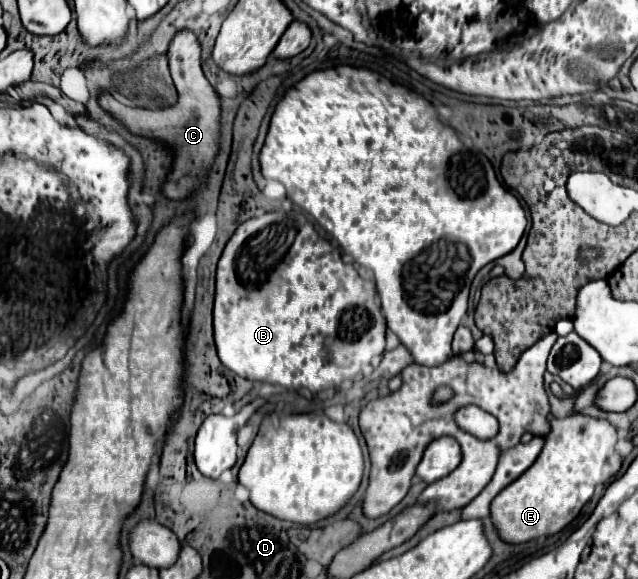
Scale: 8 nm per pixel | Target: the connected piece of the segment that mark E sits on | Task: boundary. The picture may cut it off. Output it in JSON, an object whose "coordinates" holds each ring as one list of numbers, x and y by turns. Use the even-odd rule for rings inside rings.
{"coordinates":[[570,415,564,419,548,417,550,431,544,435,544,449,534,465,514,483,510,483,490,505,492,523,504,543,518,545,542,535,554,535,564,529,594,495,598,483,610,481,622,459,616,451,618,431,606,419]]}

